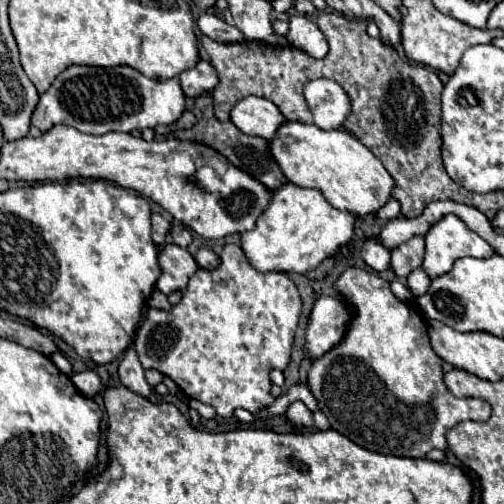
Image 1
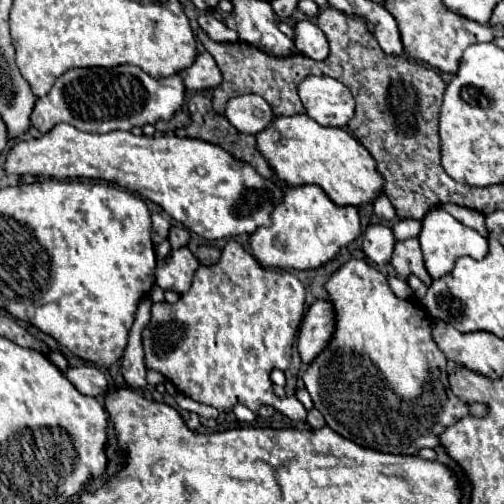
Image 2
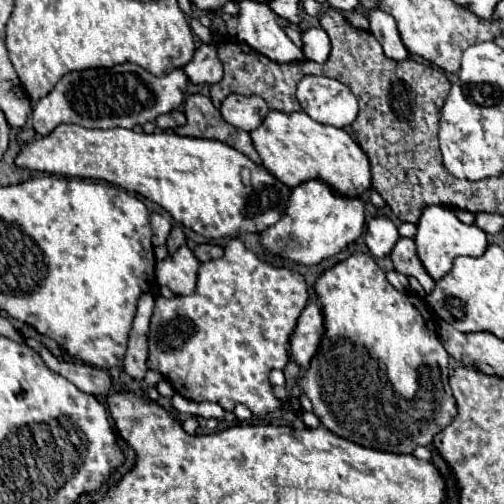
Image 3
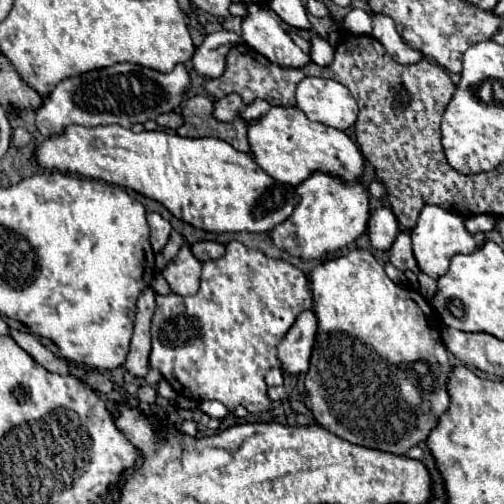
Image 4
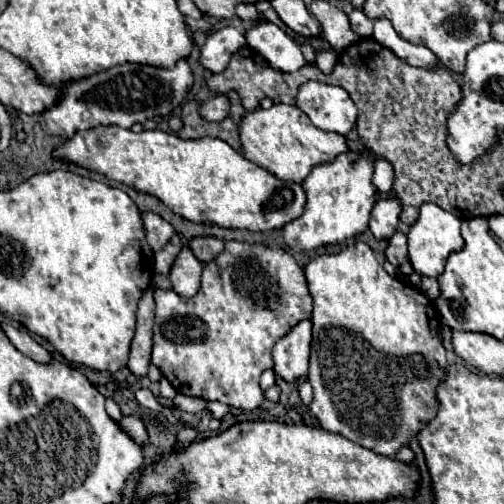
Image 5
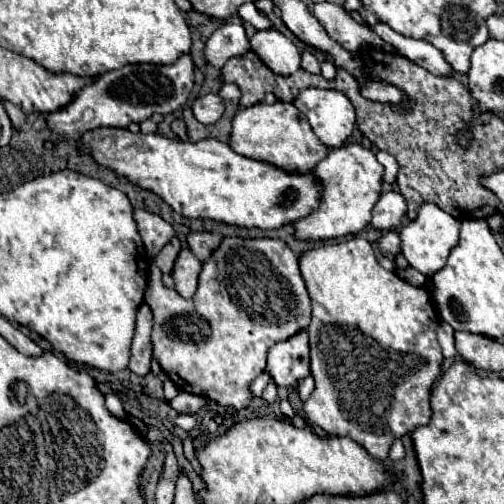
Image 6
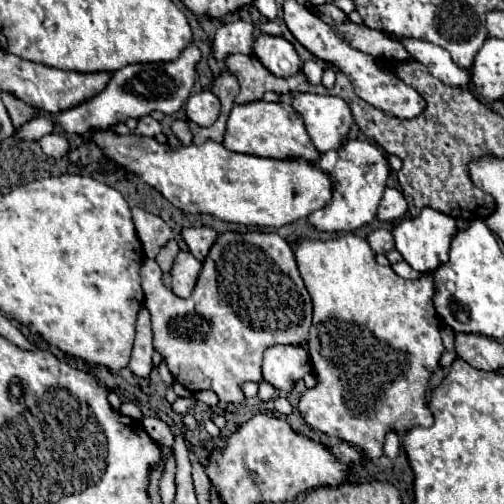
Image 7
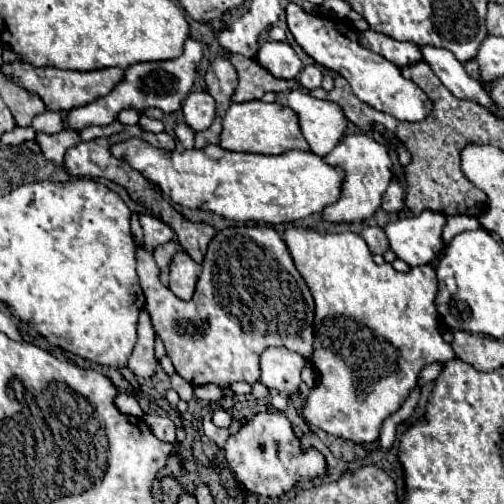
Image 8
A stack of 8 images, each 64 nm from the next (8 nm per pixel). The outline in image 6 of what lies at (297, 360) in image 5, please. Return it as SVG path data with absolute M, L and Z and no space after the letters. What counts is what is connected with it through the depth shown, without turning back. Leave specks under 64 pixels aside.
M300 330L288 340L276 342L268 352L268 366L276 386L296 386L298 380L310 374L308 332Z

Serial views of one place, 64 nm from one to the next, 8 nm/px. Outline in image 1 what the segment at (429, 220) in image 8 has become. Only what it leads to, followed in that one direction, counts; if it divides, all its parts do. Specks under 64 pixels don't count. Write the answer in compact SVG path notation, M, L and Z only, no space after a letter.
M444 216L426 234L426 254L422 270L430 276L442 276L450 272L458 258L490 258L494 250L474 230L470 230L458 216Z

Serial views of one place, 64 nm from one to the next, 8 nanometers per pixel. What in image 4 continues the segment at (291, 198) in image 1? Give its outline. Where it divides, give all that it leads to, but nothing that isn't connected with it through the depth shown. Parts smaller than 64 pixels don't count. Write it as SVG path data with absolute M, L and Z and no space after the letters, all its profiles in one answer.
M314 172L296 188L296 196L298 204L290 218L270 230L270 238L276 248L302 260L318 260L328 252L344 248L366 232L370 198L360 180L346 182L338 176Z

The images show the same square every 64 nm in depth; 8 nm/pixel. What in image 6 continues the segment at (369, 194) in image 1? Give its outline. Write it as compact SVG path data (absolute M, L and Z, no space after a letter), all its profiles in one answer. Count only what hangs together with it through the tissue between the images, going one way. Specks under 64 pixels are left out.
M274 102L272 106L254 104L250 108L240 108L232 120L230 146L236 154L274 164L276 168L294 174L310 174L312 168L332 150L320 142L308 124L308 118L290 102Z

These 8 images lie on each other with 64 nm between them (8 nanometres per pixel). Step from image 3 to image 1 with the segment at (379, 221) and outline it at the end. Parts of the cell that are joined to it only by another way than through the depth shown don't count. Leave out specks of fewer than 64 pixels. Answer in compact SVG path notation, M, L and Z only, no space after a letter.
M366 240L360 248L360 258L374 270L374 272L382 272L390 266L390 250L384 248L378 240Z

